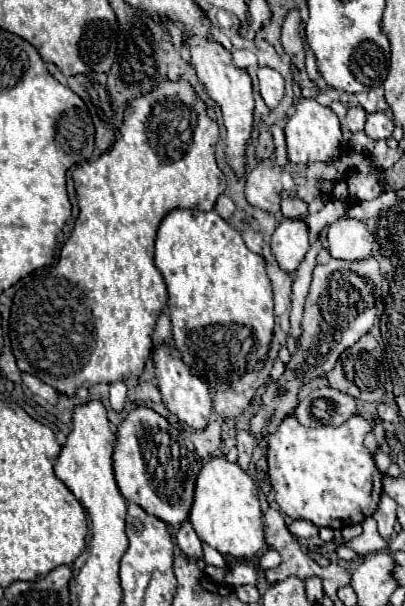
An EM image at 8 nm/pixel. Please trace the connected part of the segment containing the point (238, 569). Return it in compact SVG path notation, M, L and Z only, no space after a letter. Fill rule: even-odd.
M232 565L230 571L226 573L226 585L232 589L242 587L242 585L256 585L258 583L258 571L252 565Z

